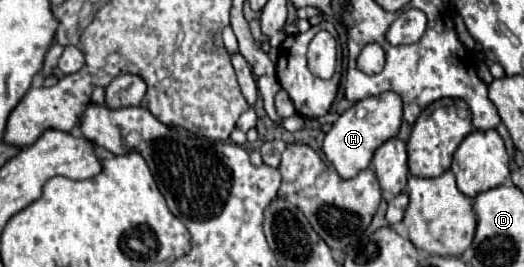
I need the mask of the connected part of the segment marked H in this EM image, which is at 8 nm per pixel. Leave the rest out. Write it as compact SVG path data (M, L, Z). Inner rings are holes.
M393 91L381 93L375 97L361 99L353 103L339 119L333 123L331 131L325 135L323 141L323 153L333 163L337 173L343 179L355 177L359 171L367 169L371 163L371 157L379 145L383 145L387 139L395 137L403 121L401 113L401 97Z

